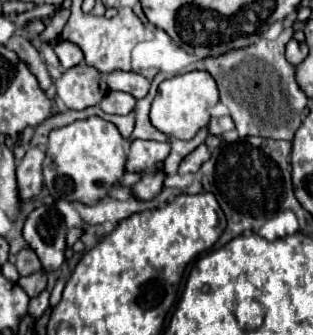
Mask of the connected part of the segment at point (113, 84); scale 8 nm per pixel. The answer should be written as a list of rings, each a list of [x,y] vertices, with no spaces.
[[[117,71],[117,73],[109,73],[105,77],[107,85],[111,91],[125,91],[131,93],[135,99],[141,99],[147,95],[149,91],[149,81],[133,71]]]

